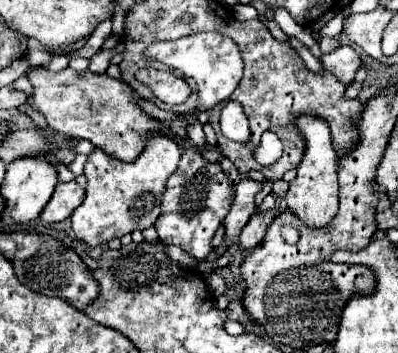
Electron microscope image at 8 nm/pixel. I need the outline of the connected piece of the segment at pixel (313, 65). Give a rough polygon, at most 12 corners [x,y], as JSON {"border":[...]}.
{"border":[[307,47],[304,51],[293,48],[303,59],[307,69],[314,73],[323,70]]}

